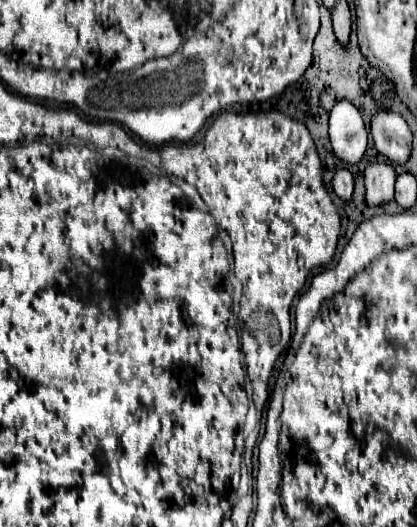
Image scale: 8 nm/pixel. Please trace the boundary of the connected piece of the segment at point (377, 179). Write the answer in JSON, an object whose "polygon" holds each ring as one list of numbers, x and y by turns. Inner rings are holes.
{"polygon":[[373,162,365,168,365,188,369,204,387,204,395,194,395,170,391,164]]}

